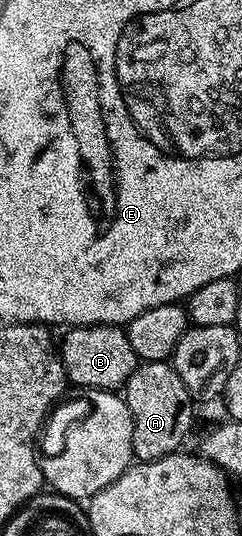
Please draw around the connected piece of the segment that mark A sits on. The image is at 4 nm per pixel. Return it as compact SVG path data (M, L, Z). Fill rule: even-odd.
M140 362L121 388L133 417L133 456L138 462L148 463L166 455L174 455L187 439L191 422L195 419L193 396L185 389L185 381L177 377L170 362Z

